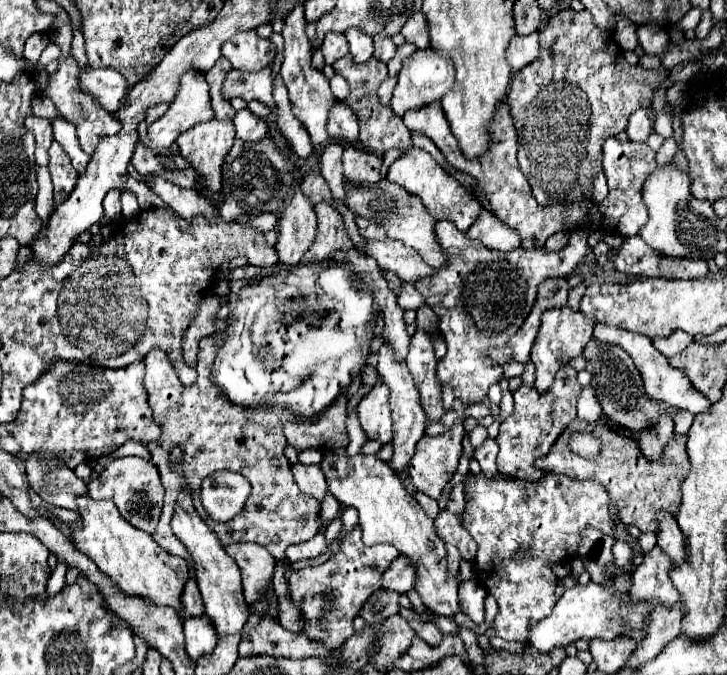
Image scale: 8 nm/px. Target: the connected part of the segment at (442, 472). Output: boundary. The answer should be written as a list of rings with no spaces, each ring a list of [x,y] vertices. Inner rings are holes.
[[[458,421],[450,431],[442,435],[434,435],[434,437],[424,435],[418,441],[416,455],[410,461],[410,473],[408,473],[416,491],[422,491],[432,499],[438,499],[442,495],[442,489],[448,485],[448,481],[452,479],[458,467],[458,459],[462,455],[462,439],[464,439],[464,427],[462,427],[462,421]]]

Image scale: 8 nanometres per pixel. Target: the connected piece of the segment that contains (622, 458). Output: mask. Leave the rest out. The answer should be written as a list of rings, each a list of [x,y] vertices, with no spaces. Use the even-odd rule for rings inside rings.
[[[576,419],[570,427],[564,429],[564,433],[558,437],[558,441],[550,447],[548,455],[538,459],[538,467],[546,473],[564,473],[572,479],[588,479],[600,483],[608,495],[610,495],[610,505],[618,509],[620,521],[624,525],[636,525],[640,531],[656,531],[656,515],[660,511],[670,513],[672,517],[678,515],[680,509],[680,485],[686,479],[690,471],[690,461],[686,457],[686,435],[672,435],[670,441],[664,447],[664,453],[658,461],[648,461],[638,443],[630,437],[624,437],[616,431],[612,431],[604,423],[588,423],[582,419]],[[574,431],[588,431],[596,433],[602,439],[602,451],[596,459],[582,459],[568,449],[568,437]]]

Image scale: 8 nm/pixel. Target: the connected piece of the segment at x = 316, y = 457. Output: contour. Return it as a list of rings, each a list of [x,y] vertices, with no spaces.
[[[310,448],[299,453],[298,461],[304,465],[319,464],[322,461],[323,455],[319,449]]]

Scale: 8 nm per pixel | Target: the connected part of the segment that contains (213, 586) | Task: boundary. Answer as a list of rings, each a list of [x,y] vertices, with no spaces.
[[[182,491],[176,497],[176,507],[174,507],[174,517],[172,517],[172,531],[174,535],[186,545],[194,569],[196,569],[196,579],[198,587],[206,605],[206,615],[214,621],[214,627],[218,631],[218,637],[230,635],[230,633],[240,633],[246,619],[248,619],[248,607],[242,595],[242,585],[240,585],[240,569],[236,561],[224,551],[220,539],[214,535],[214,531],[200,519],[192,505],[190,491]]]

